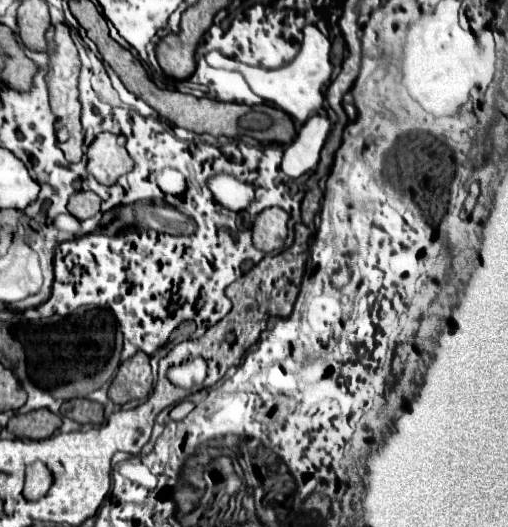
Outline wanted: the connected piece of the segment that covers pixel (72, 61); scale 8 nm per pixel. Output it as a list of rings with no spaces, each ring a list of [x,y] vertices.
[[[55,24],[53,26],[55,30],[55,38],[53,38],[53,52],[49,56],[49,70],[45,74],[45,82],[47,82],[47,90],[49,90],[49,100],[51,100],[51,110],[53,114],[57,116],[57,122],[55,122],[55,128],[67,128],[69,132],[69,140],[59,144],[59,148],[63,150],[65,158],[69,162],[79,162],[83,158],[83,128],[81,128],[81,122],[79,122],[79,114],[81,114],[81,108],[79,108],[79,100],[77,100],[77,78],[79,78],[79,68],[81,68],[81,62],[79,62],[79,56],[77,56],[77,48],[69,36],[69,28],[65,24]]]

